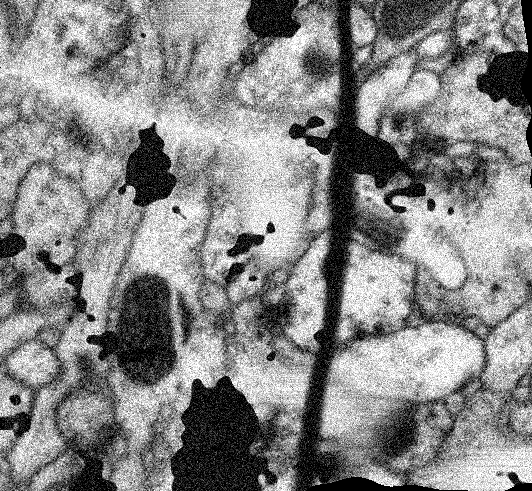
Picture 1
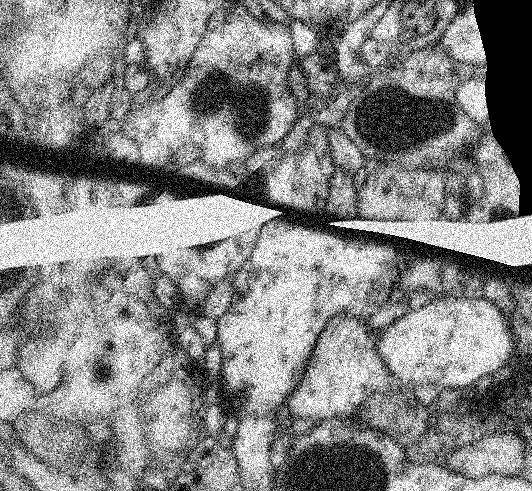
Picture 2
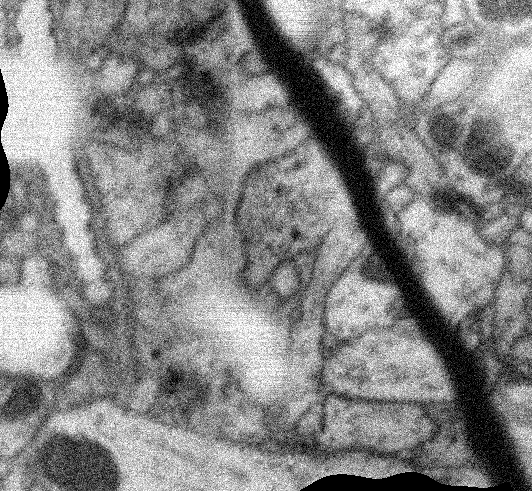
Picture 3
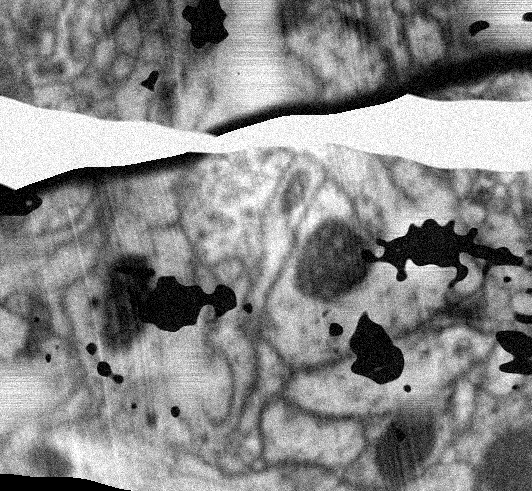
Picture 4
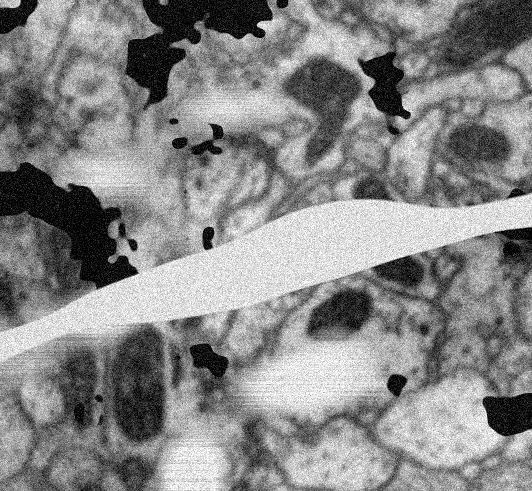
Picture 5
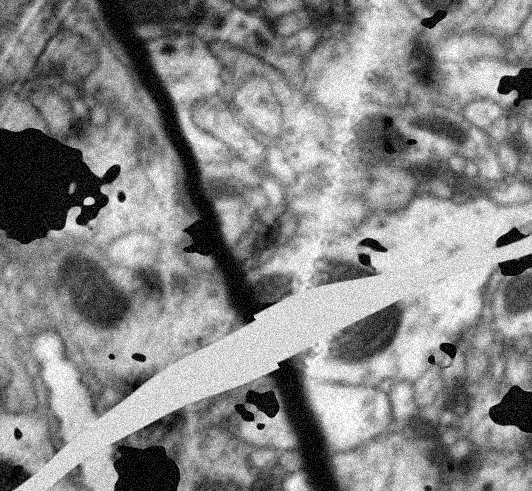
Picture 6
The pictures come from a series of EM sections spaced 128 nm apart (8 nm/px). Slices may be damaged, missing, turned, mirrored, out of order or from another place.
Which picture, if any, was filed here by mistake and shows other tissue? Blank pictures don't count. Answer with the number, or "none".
none

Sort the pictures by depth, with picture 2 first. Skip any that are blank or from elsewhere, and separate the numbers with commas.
2, 5, 1, 4, 3, 6

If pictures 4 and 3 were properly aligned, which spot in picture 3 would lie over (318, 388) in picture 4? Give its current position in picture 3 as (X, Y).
(387, 366)

